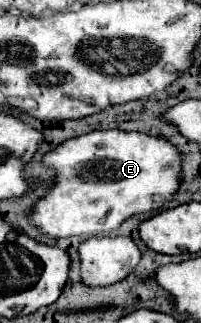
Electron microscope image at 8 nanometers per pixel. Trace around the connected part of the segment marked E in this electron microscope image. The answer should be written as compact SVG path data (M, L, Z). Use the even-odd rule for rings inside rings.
M90 131L86 135L68 139L60 143L56 149L48 151L42 157L42 165L56 173L52 187L40 197L32 211L28 213L28 223L32 223L42 235L50 239L72 237L72 235L108 235L120 227L124 219L134 213L144 213L150 209L162 207L178 189L180 181L180 157L178 151L158 137L150 137L138 131Z

